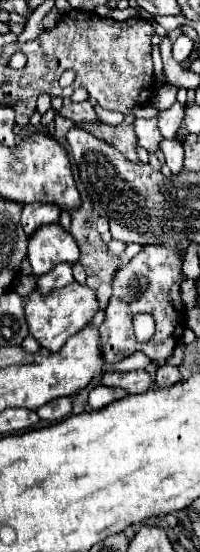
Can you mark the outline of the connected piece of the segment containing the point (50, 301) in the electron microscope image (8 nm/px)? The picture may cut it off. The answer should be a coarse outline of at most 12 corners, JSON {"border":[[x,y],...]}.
{"border":[[79,283],[35,289],[25,301],[29,335],[59,351],[91,323],[95,291]]}

